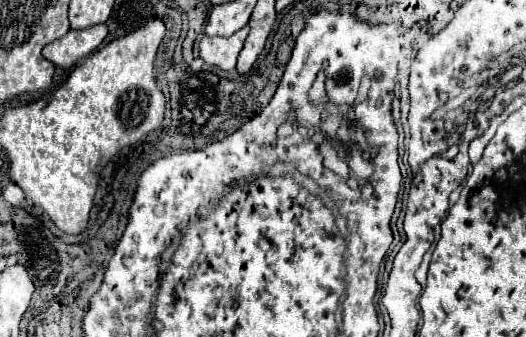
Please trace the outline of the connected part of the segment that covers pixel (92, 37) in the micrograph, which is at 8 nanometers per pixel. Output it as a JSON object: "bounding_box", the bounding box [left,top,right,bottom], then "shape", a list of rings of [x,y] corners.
{"bounding_box":[43,24,107,68],"shape":[[[97,24],[85,30],[69,30],[63,38],[47,44],[43,56],[59,68],[71,68],[89,56],[107,36],[107,26]]]}

